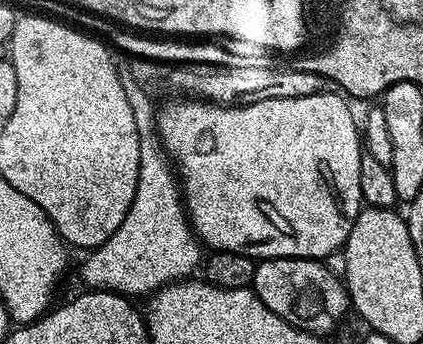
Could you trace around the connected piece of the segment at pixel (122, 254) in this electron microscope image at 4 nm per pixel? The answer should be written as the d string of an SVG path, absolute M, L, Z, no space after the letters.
M136 188L136 196L132 196L132 208L128 208L128 216L124 216L120 228L116 228L116 232L112 232L104 244L83 257L86 258L82 262L82 282L86 285L83 287L90 290L112 290L116 294L127 296L149 296L163 290L171 282L189 279L193 275L190 273L197 266L199 269L203 265L204 247L198 241L198 235L194 233L186 212L180 212L180 203L183 201L183 196L176 196L176 212L170 214L170 208L150 208L150 194L140 194L140 188Z

